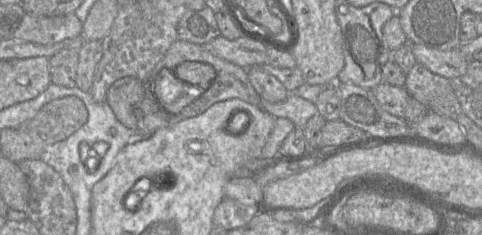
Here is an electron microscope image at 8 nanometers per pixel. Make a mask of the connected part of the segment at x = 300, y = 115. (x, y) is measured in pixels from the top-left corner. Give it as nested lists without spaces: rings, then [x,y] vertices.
[[[291,92],[284,101],[278,103],[262,99],[261,107],[274,118],[290,119],[295,127],[304,127],[312,116],[319,113],[314,103]]]

